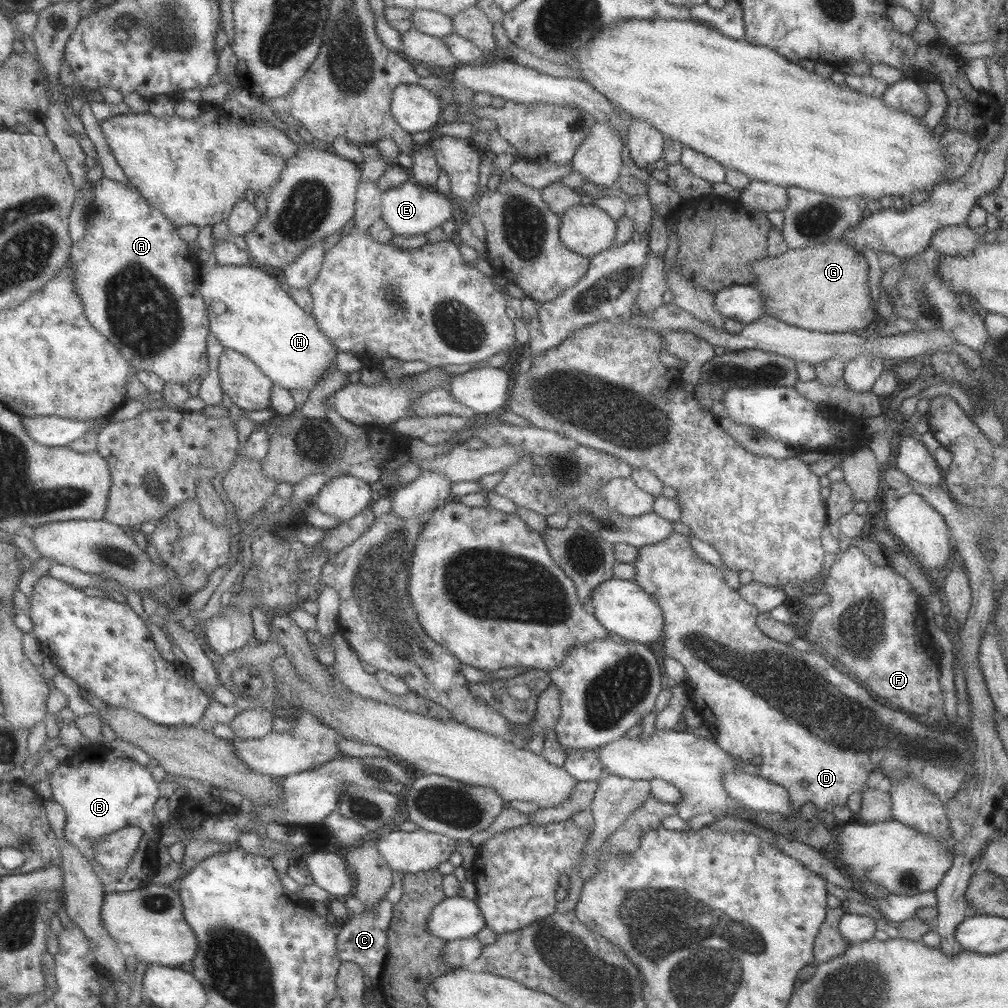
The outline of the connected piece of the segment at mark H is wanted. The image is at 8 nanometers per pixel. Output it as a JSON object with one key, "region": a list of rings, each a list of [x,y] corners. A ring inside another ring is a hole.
{"region":[[[211,261],[201,268],[201,297],[209,306],[211,333],[226,349],[253,359],[275,384],[309,392],[337,364],[337,347],[325,337],[314,313],[307,313],[281,288],[280,280],[255,264],[221,265]]]}

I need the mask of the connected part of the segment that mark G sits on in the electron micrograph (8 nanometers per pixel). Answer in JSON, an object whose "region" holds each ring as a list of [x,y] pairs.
{"region":[[[842,239],[799,249],[788,248],[776,257],[766,256],[764,259],[751,261],[749,267],[754,275],[751,286],[759,290],[759,295],[763,299],[763,316],[807,331],[821,333],[854,333],[857,330],[864,330],[876,316],[867,287],[867,261],[862,253],[848,246]]]}

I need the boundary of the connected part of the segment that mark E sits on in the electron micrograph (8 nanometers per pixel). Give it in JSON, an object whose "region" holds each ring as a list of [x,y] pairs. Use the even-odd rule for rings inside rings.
{"region":[[[413,180],[388,190],[383,193],[382,219],[393,229],[397,235],[417,236],[427,234],[439,226],[443,226],[447,220],[453,217],[453,206],[451,206],[451,195],[443,194],[436,189],[419,185]]]}

